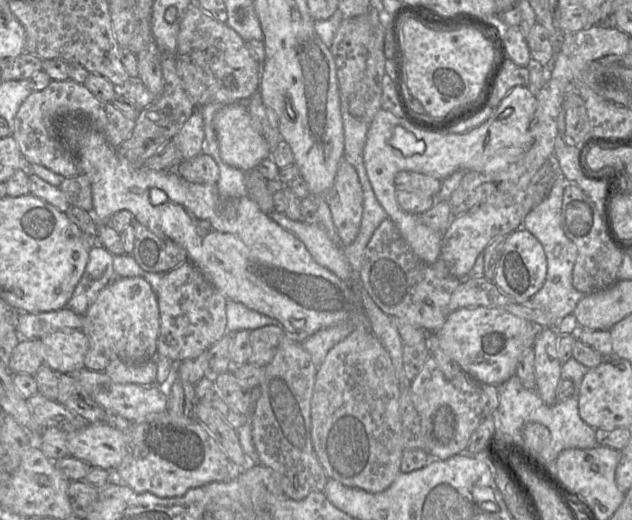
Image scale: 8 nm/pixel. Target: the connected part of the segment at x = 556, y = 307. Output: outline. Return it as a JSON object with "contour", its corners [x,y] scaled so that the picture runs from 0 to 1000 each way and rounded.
{"contour":[[[877,371],[847,396],[831,417],[826,438],[843,450],[861,475],[866,492],[866,529],[859,552],[840,571],[840,579],[858,587],[875,608],[875,619],[907,602],[915,581],[926,569],[905,546],[905,521],[913,496],[911,471],[894,452],[888,423],[888,383]]]}

